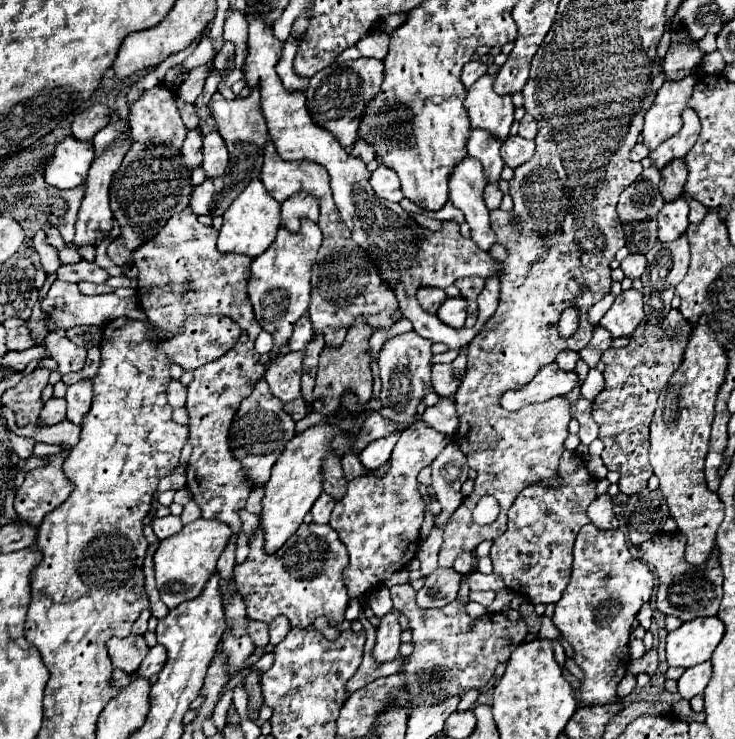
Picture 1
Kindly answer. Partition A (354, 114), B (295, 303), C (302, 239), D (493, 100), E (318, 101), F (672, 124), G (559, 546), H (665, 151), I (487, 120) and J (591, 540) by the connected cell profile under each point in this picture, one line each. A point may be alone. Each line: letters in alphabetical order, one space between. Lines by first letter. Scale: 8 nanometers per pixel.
A E
B C
D I
F
G
H
J

